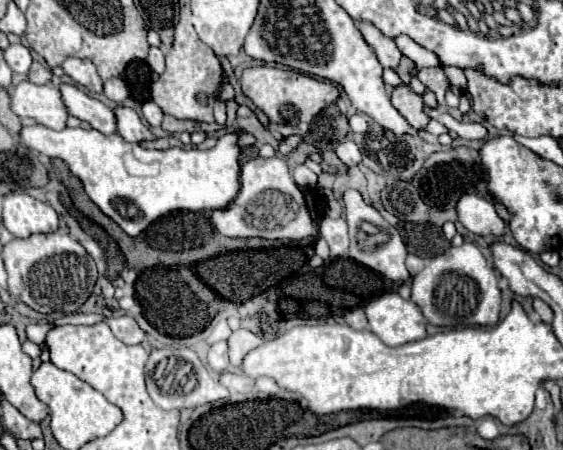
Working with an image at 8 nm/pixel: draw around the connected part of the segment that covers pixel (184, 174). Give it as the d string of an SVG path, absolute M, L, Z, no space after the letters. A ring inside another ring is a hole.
M28 125L22 127L18 133L18 139L32 151L46 155L50 159L60 157L76 175L86 195L106 213L110 219L114 219L128 235L136 237L140 231L144 231L152 221L158 217L170 213L170 211L204 211L204 209L222 209L232 203L232 199L238 195L240 183L240 165L238 157L242 153L242 147L238 145L238 139L244 131L238 129L234 133L224 133L218 143L212 149L198 149L198 147L172 147L166 151L158 149L144 149L138 143L122 141L118 135L102 135L96 129L62 129L54 131L44 125Z

